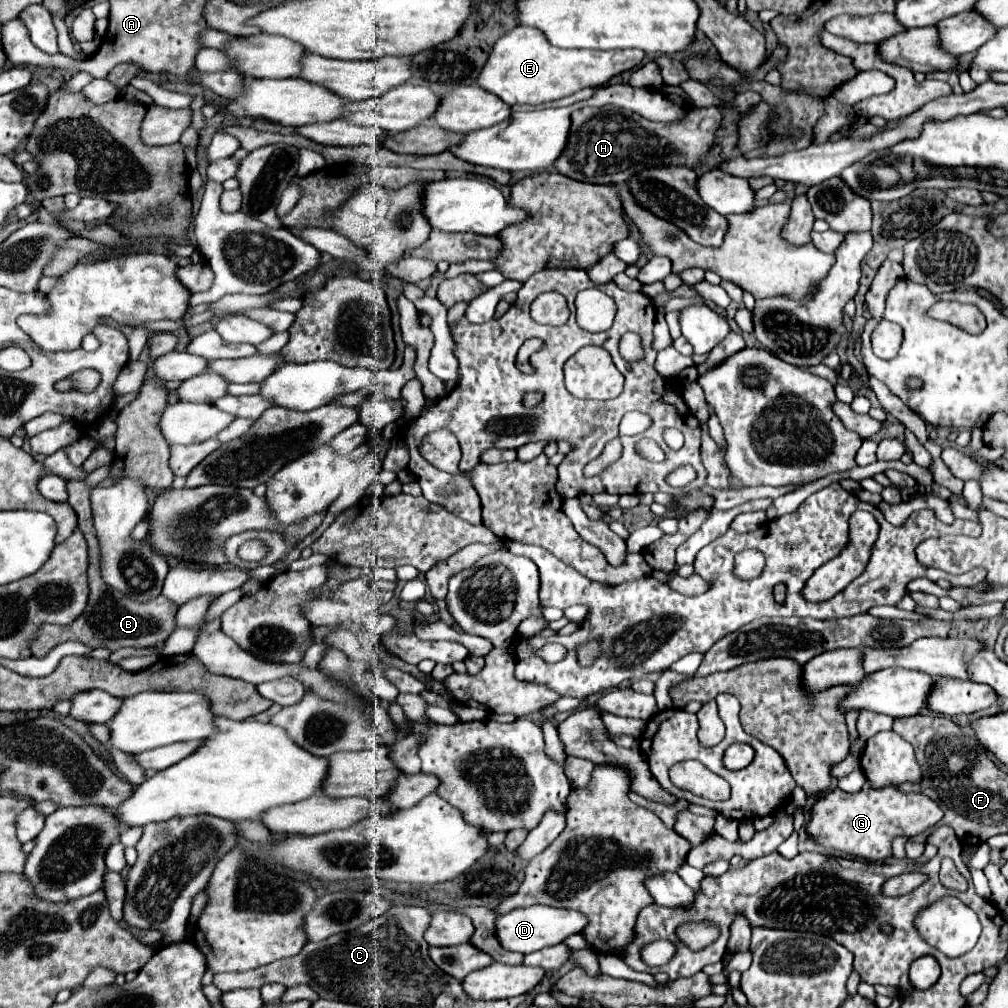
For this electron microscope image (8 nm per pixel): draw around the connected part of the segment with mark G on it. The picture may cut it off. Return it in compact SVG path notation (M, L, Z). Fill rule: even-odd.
M865 782L857 794L847 794L837 788L821 796L813 808L813 818L807 824L807 832L821 846L879 862L891 856L891 842L895 836L917 836L935 826L941 818L941 808L929 800L929 796L915 792L903 794L893 786L871 790L869 782Z

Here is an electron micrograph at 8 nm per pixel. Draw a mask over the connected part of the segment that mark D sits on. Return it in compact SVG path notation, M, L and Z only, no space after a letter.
M529 906L529 908L515 908L503 916L497 918L497 938L501 940L503 948L509 948L513 952L531 954L545 946L561 944L571 934L583 932L587 926L587 916L577 910L567 908L553 908L553 906Z

